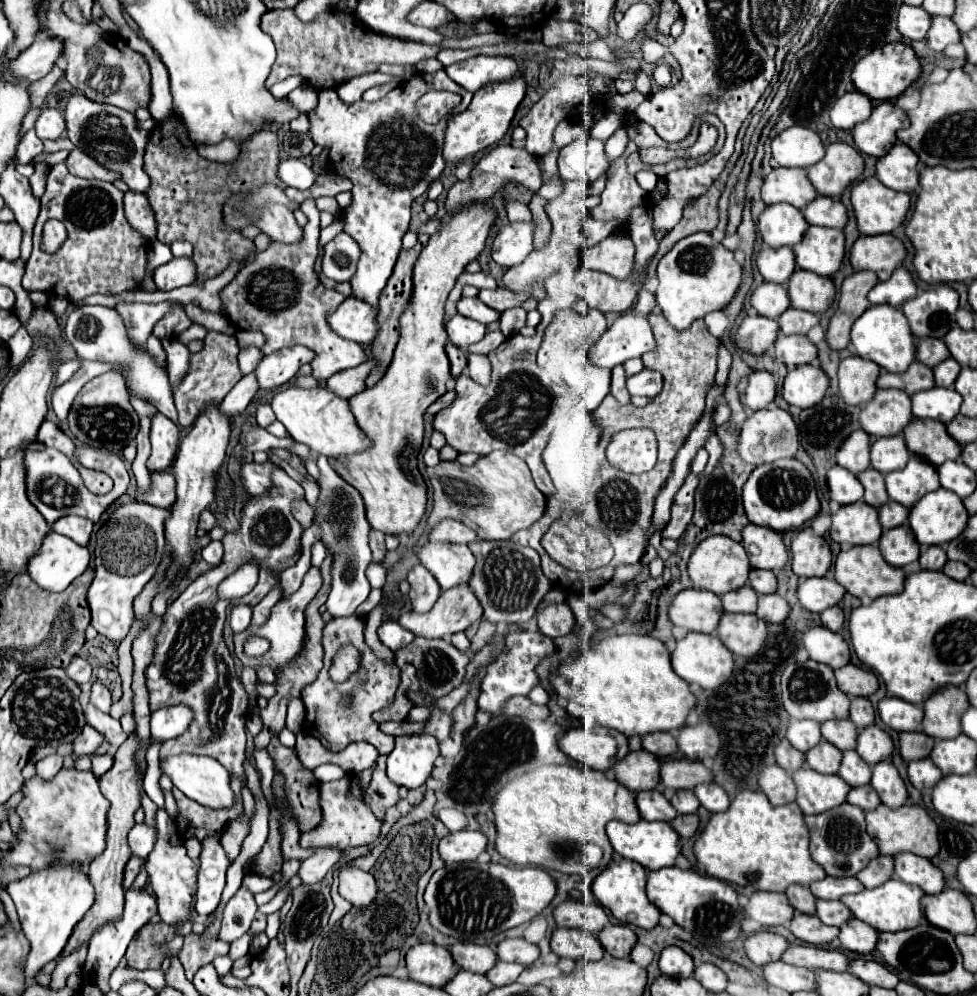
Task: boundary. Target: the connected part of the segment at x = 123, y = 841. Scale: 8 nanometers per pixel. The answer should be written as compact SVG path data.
M136 731L120 745L120 749L114 755L114 765L108 773L104 773L100 777L100 789L102 795L112 803L110 811L108 811L108 835L106 835L106 849L92 861L88 875L90 881L96 889L96 901L94 905L88 909L88 915L84 915L84 919L76 925L76 931L72 931L72 939L68 939L68 947L64 947L64 951L60 953L70 955L72 951L76 951L82 945L90 943L90 937L104 925L114 923L120 919L122 915L122 907L124 907L124 889L122 889L122 879L124 879L124 867L128 863L128 859L132 857L130 853L130 845L128 845L128 831L134 827L134 811L140 807L140 795L142 795L142 779L144 773L140 773L138 769L138 759L136 753L140 749L140 741Z

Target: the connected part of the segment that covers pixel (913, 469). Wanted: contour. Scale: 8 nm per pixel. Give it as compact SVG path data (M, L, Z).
M912 455L908 465L900 471L892 471L886 475L886 489L892 501L898 501L904 507L912 507L926 493L936 491L940 487L936 467Z

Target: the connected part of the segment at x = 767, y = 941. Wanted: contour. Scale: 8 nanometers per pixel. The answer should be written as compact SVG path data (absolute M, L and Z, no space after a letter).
M760 931L754 933L744 941L746 955L756 963L756 965L768 965L772 961L778 961L782 953L788 949L788 941L782 935Z

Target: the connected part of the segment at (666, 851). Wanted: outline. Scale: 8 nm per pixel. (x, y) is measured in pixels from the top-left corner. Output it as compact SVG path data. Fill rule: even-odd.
M640 819L638 823L628 825L628 823L622 823L622 821L610 821L608 827L606 827L606 833L608 833L610 843L612 843L616 853L620 853L624 859L640 863L648 871L656 871L656 869L662 869L662 867L676 865L676 859L680 855L680 847L678 847L680 835L672 829L670 823L660 823L660 821L650 823L650 821Z

